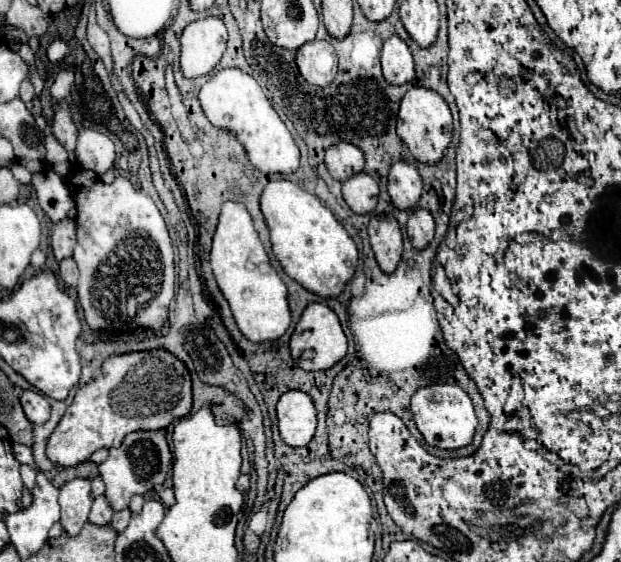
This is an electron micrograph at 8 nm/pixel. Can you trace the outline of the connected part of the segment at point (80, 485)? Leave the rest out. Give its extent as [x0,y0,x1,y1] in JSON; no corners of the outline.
[60,480,92,536]

